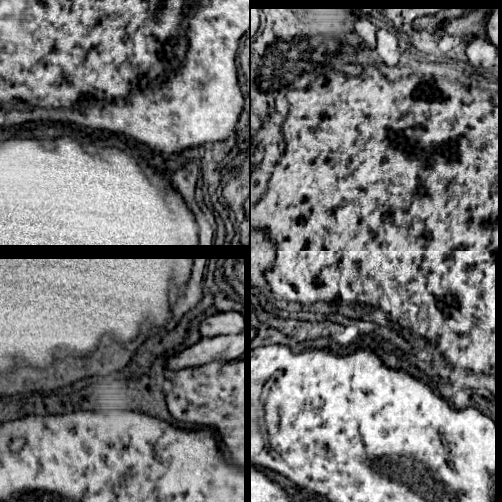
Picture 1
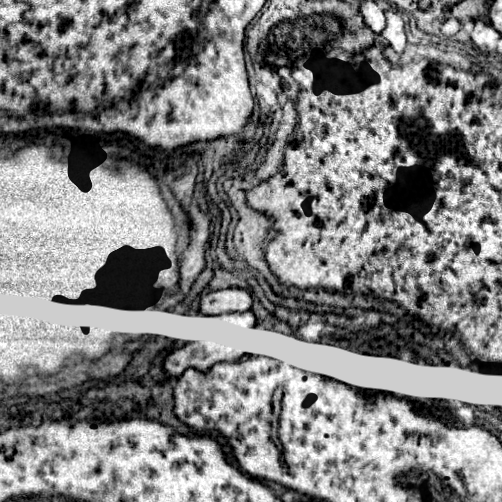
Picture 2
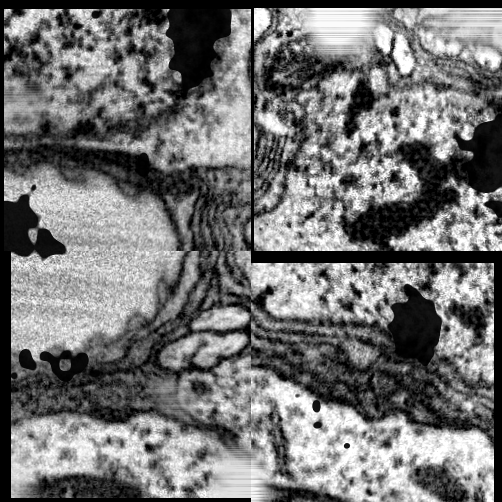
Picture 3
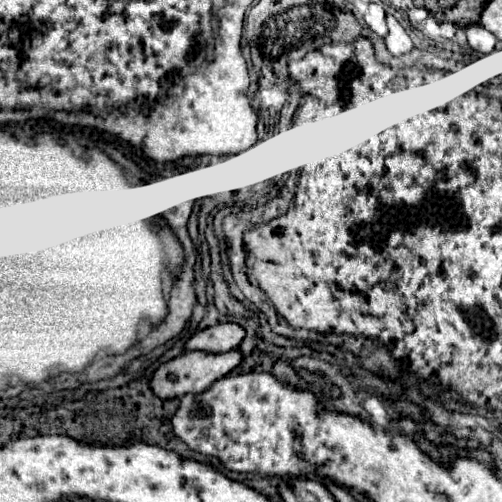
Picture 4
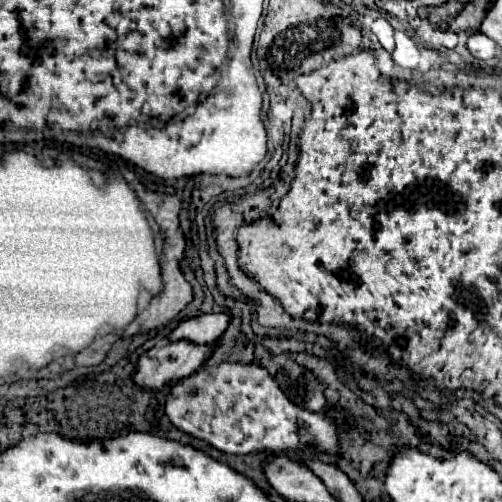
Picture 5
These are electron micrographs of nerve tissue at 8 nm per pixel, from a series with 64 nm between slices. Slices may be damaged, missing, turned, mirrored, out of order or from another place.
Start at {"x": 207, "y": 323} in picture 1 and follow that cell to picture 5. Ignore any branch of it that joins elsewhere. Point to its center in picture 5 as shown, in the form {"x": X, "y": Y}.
{"x": 206, "y": 329}

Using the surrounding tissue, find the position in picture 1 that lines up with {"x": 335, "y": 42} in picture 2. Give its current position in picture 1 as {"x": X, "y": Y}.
{"x": 333, "y": 62}

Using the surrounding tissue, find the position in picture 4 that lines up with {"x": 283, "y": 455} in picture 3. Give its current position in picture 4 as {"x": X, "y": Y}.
{"x": 294, "y": 449}

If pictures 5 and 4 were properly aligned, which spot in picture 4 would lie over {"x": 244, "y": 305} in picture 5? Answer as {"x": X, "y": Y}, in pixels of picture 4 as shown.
{"x": 249, "y": 320}

